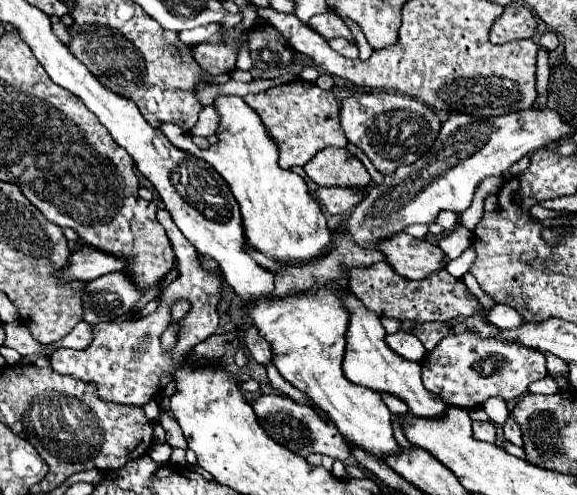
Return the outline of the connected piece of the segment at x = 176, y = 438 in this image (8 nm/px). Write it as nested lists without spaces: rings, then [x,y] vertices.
[[[160,408],[160,426],[166,430],[166,442],[168,442],[170,446],[174,446],[174,448],[184,448],[184,450],[186,450],[186,442],[184,442],[184,436],[182,436],[182,432],[180,432],[178,422],[176,422],[172,416],[168,416],[168,412],[162,410],[162,408]]]

